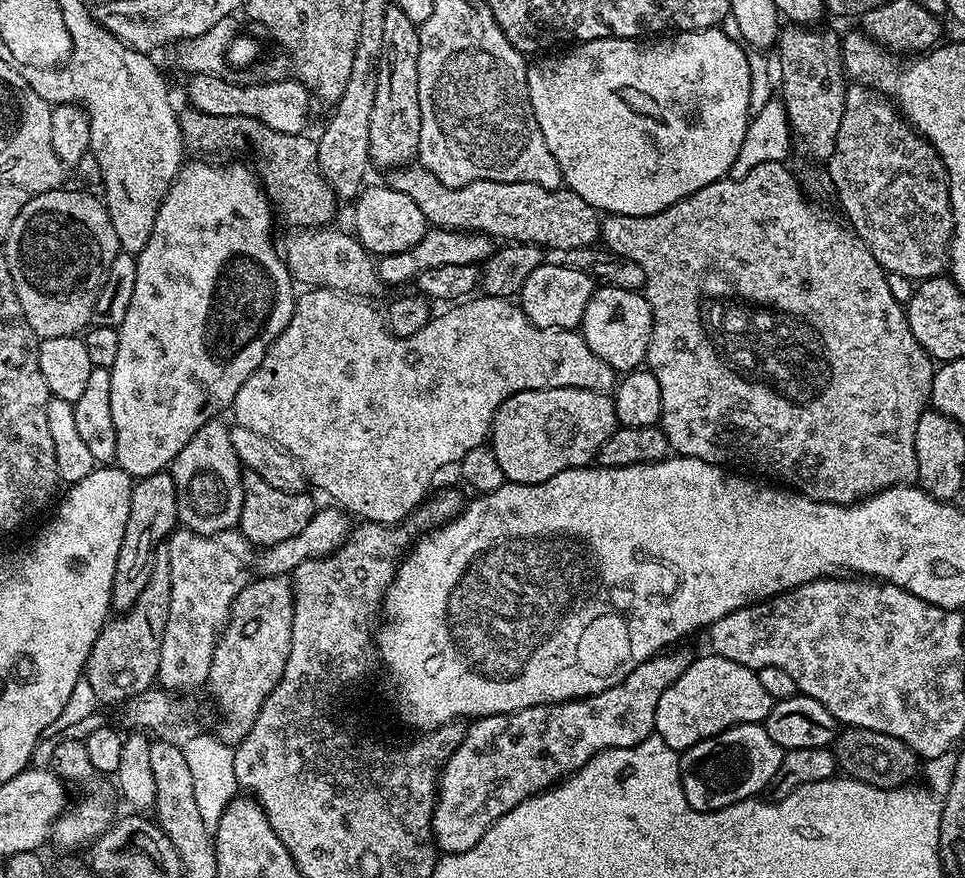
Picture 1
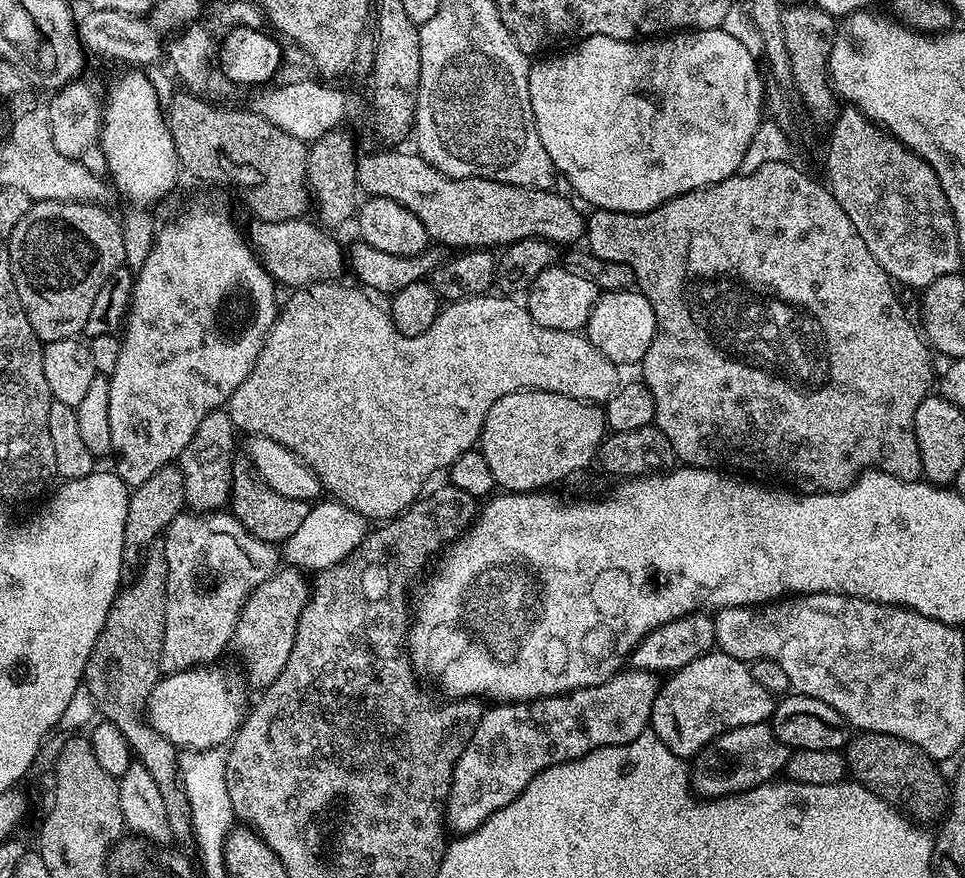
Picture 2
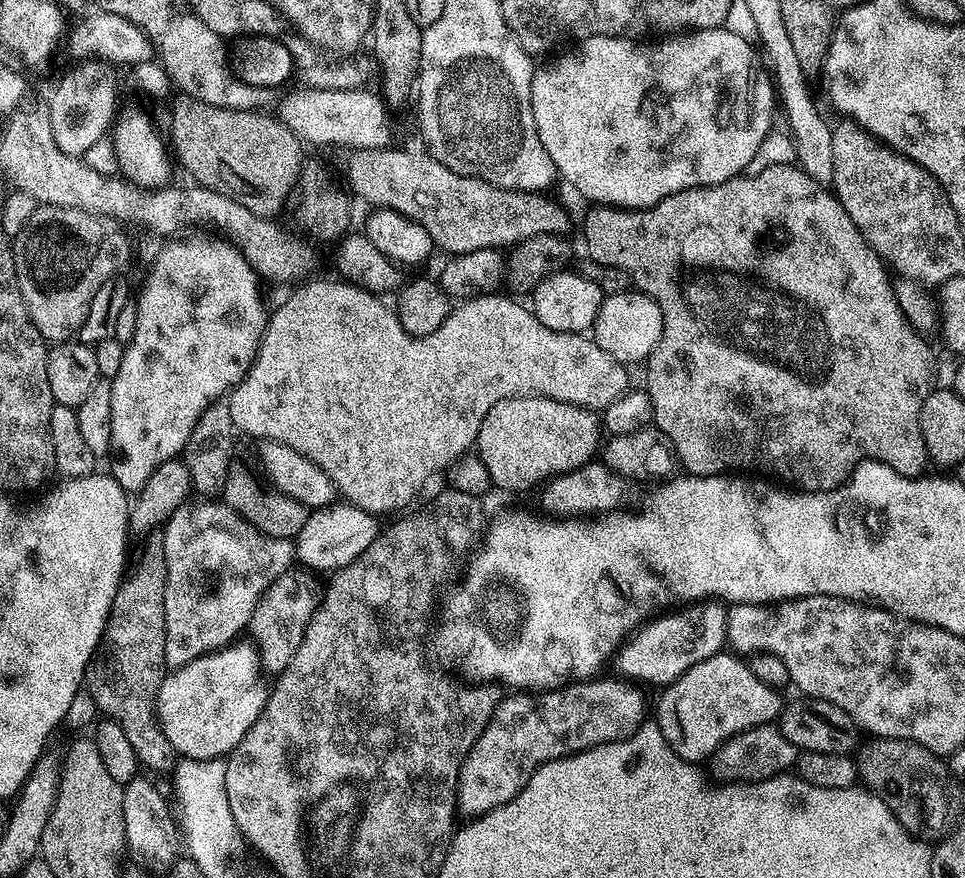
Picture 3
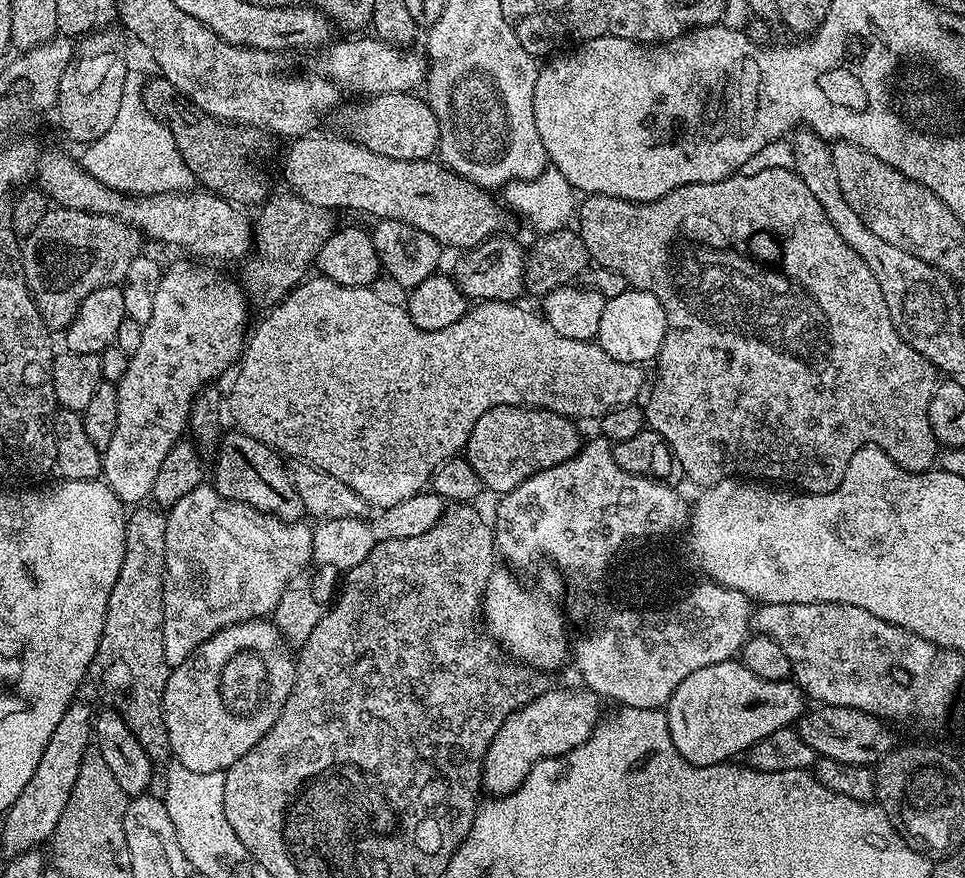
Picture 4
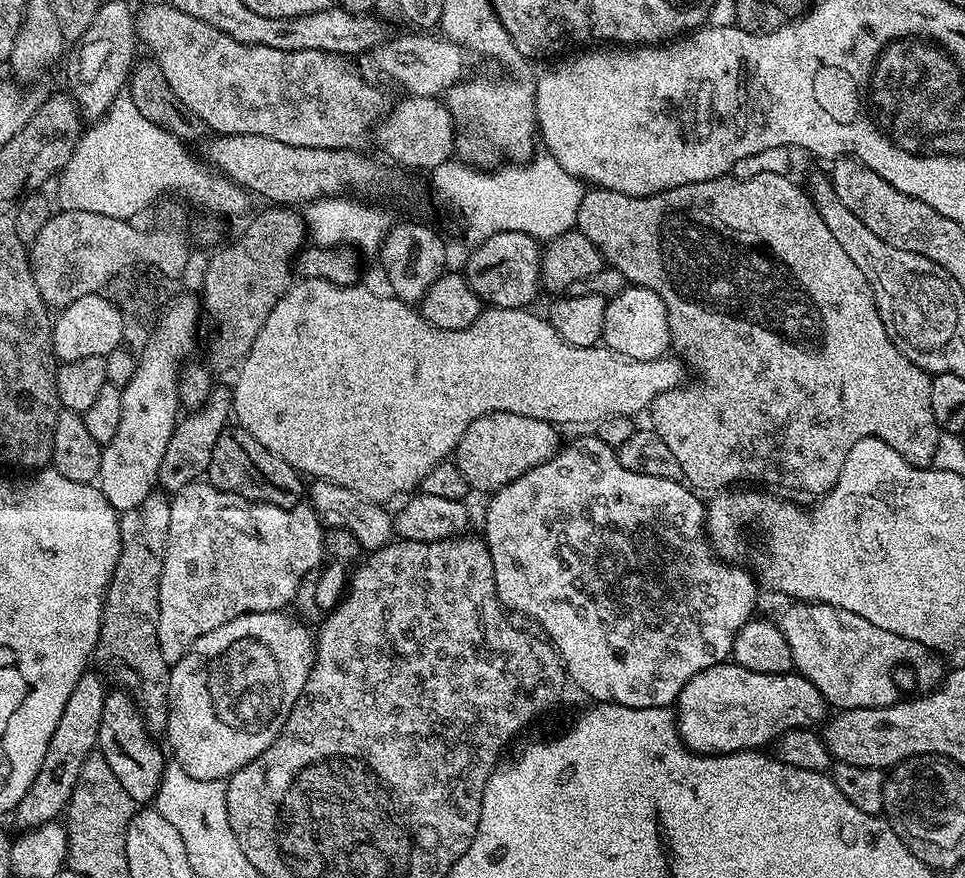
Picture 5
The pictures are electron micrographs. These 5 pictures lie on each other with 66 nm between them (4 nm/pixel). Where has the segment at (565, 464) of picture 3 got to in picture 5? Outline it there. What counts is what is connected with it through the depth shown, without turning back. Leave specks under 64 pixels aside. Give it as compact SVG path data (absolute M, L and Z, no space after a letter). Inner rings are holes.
M495 412L486 414L470 426L466 426L466 434L458 442L454 453L454 463L462 470L462 478L468 480L469 489L485 494L496 492L502 486L522 478L534 466L542 466L542 462L559 452L562 439L557 425L542 422L538 418L526 418L522 414Z

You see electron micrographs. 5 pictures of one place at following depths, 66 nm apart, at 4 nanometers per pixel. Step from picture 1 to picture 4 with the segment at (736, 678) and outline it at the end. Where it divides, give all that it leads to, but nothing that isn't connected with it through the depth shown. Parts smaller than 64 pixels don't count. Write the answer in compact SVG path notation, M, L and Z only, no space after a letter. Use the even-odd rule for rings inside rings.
M733 658L714 666L702 666L702 670L694 670L694 674L690 674L690 678L686 678L686 682L674 690L667 702L666 711L670 738L678 754L682 754L682 758L691 764L710 766L731 761L739 752L740 755L747 753L759 740L766 738L766 734L774 734L774 730L793 727L806 711L806 697L795 680L758 678L758 674L746 670L739 659Z

